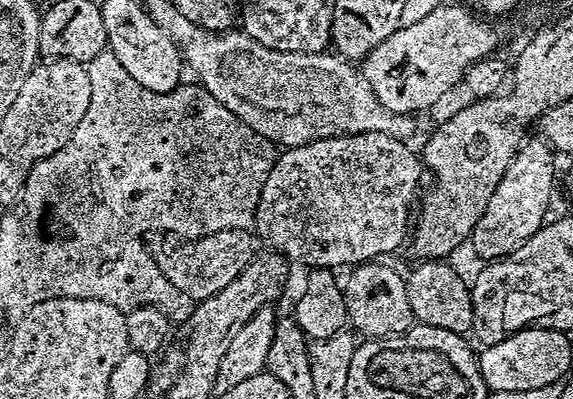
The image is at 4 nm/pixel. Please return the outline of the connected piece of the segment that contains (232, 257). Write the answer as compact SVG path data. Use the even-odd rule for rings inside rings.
M235 228L218 230L197 240L181 239L164 257L159 257L158 263L170 286L174 286L185 301L199 302L226 290L226 286L230 286L230 282L234 282L234 278L238 278L261 251L262 241L255 231Z

